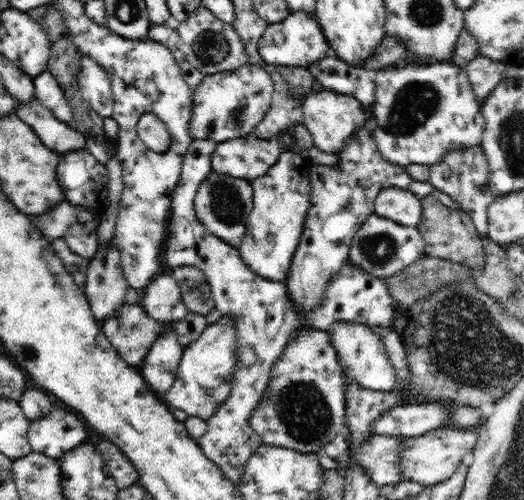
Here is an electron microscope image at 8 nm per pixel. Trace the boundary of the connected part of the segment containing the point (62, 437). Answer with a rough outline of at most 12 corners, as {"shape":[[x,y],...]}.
{"shape":[[54,407],[32,421],[32,451],[59,458],[86,441],[75,412]]}

